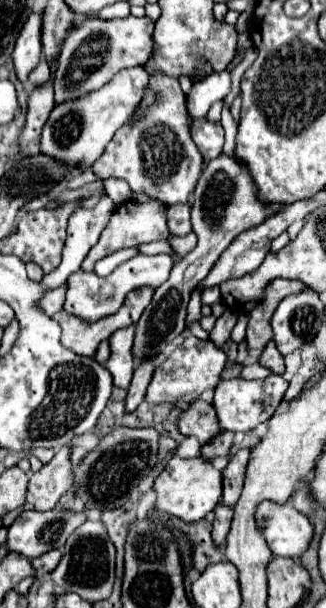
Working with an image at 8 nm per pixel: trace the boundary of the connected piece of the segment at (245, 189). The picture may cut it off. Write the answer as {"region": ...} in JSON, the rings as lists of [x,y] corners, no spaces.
{"region":[[[220,155],[212,159],[196,185],[194,195],[194,209],[192,209],[192,231],[198,235],[198,245],[182,259],[176,261],[170,273],[170,279],[154,291],[152,303],[142,313],[140,321],[136,323],[134,347],[132,355],[140,361],[156,359],[160,353],[170,353],[174,341],[186,329],[186,307],[190,301],[190,293],[198,287],[198,283],[210,273],[214,263],[220,259],[224,249],[238,237],[242,231],[256,227],[266,217],[274,215],[266,203],[258,201],[254,181],[248,175],[246,165],[240,159],[232,159],[228,155]]]}

